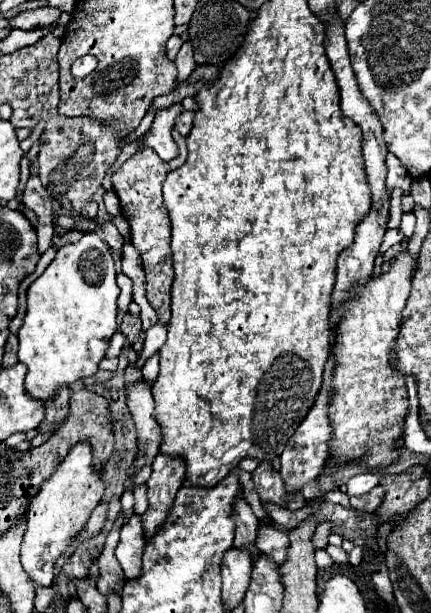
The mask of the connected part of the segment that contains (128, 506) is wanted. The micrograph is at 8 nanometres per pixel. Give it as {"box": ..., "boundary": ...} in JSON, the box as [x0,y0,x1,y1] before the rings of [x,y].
{"box":[121,491,134,524],"boundary":[[[125,491],[125,493],[123,493],[123,497],[121,497],[121,505],[123,505],[123,513],[125,513],[124,524],[126,524],[134,514],[133,491]]]}

